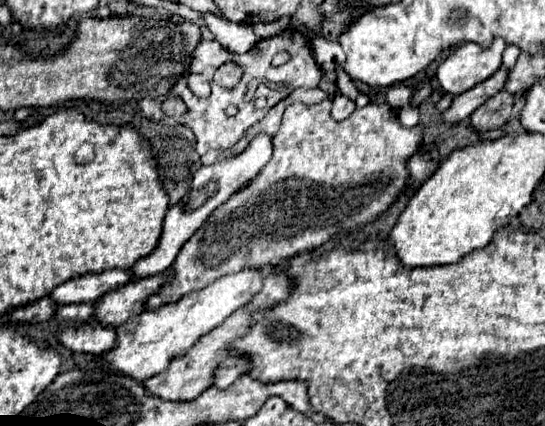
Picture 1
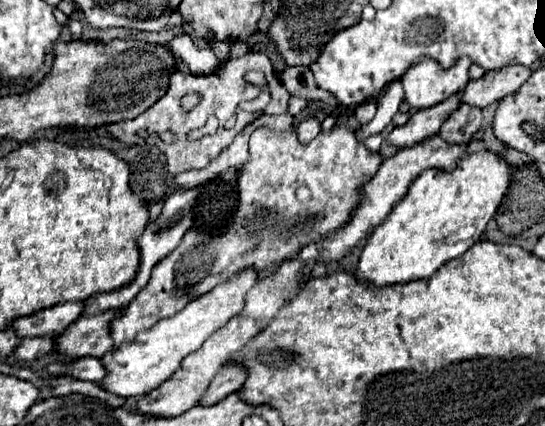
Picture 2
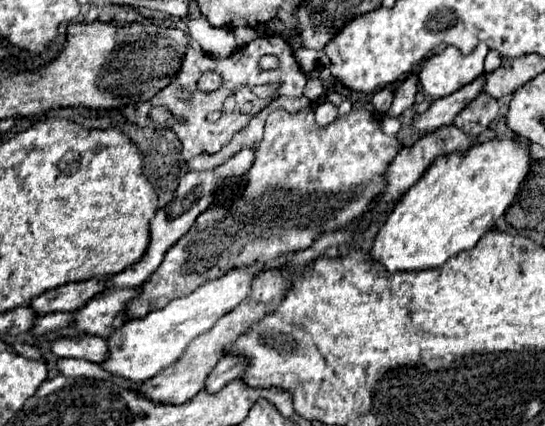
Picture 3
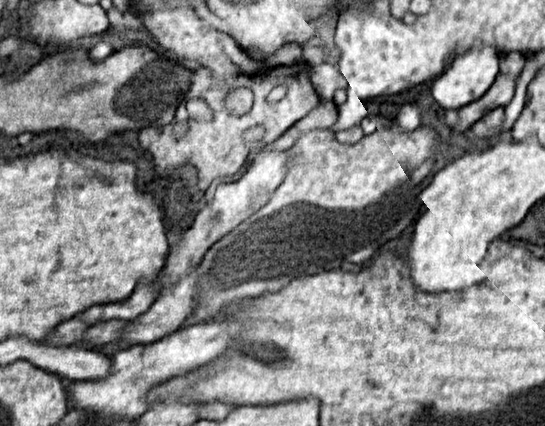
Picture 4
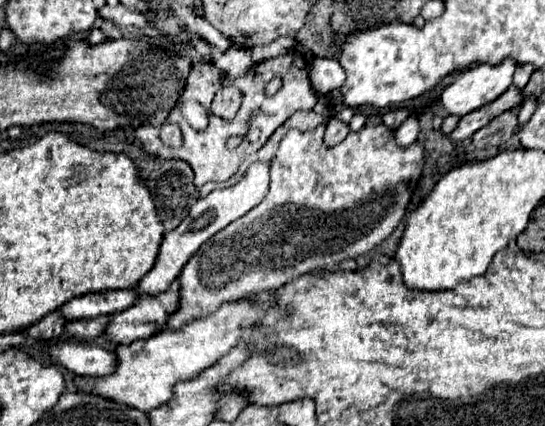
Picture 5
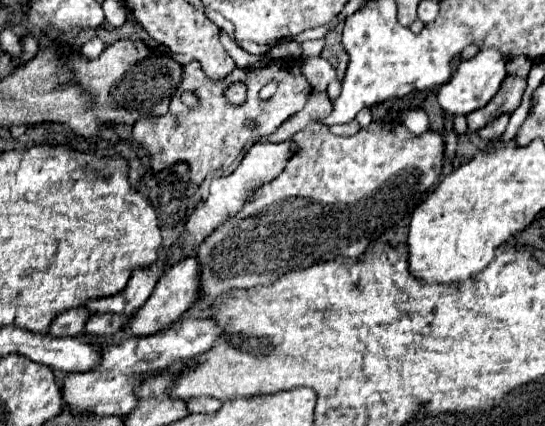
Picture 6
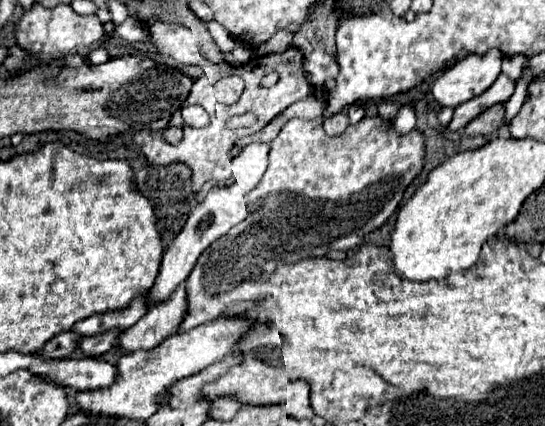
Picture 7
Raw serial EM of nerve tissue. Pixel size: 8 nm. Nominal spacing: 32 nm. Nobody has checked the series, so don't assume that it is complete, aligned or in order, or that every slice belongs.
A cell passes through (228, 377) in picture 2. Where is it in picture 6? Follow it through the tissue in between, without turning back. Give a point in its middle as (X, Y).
(198, 406)

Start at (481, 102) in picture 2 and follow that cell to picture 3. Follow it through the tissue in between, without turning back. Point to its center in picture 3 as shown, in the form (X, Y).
(514, 73)

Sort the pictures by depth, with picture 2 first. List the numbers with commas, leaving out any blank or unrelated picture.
2, 3, 1, 5, 7, 4, 6

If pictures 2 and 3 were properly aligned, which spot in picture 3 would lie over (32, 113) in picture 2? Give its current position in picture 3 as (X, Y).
(48, 92)

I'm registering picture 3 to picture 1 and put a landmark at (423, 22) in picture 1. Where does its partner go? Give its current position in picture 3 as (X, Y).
(407, 25)

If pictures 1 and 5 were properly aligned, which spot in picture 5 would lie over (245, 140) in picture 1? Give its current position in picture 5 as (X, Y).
(242, 174)

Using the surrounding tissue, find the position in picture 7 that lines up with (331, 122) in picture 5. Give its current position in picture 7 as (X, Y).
(330, 115)

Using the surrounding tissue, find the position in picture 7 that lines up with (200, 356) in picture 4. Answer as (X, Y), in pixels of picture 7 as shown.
(203, 358)

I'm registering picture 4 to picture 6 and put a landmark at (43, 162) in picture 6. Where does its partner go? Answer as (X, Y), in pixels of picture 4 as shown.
(49, 168)

